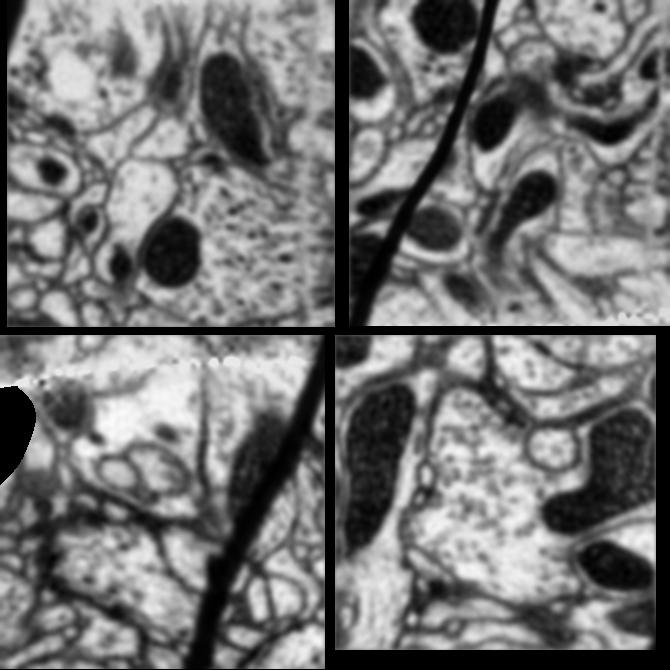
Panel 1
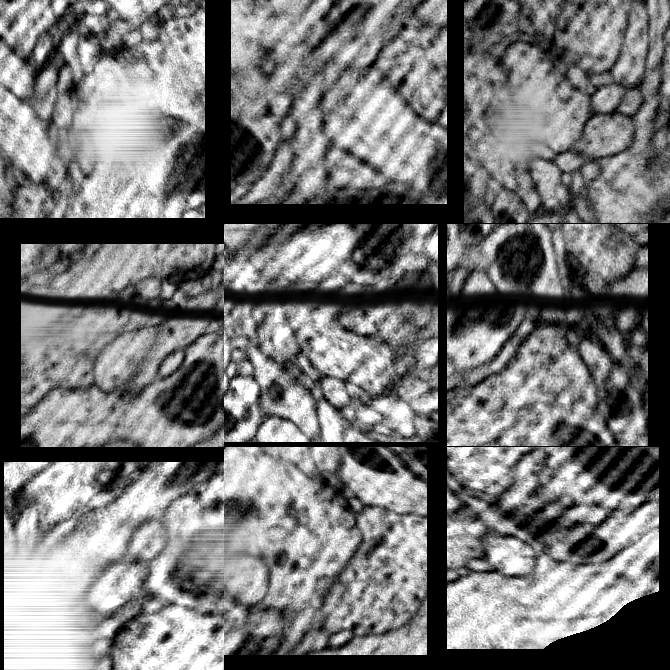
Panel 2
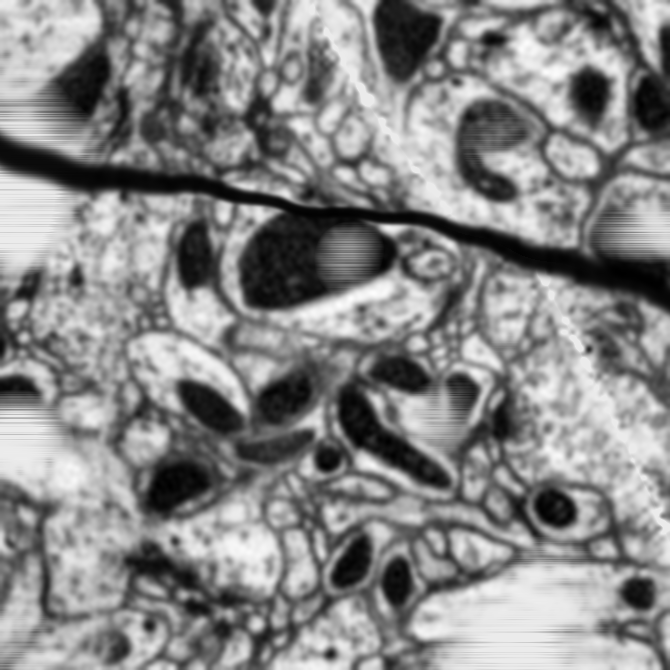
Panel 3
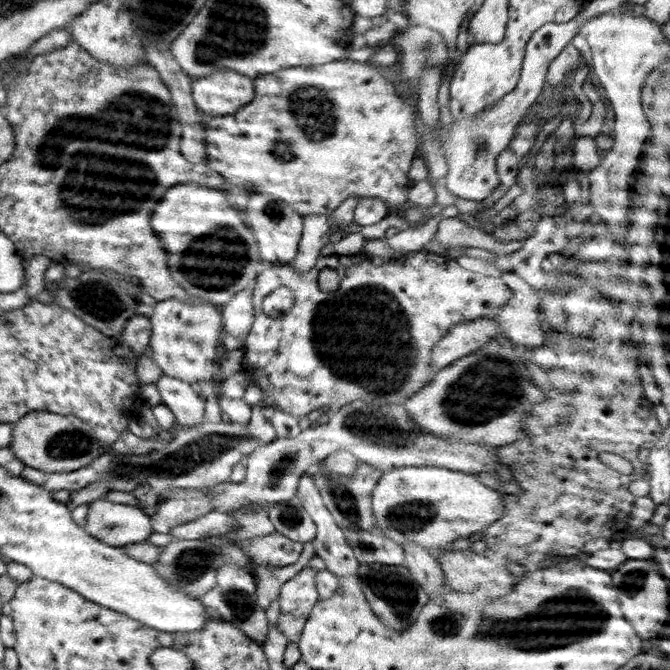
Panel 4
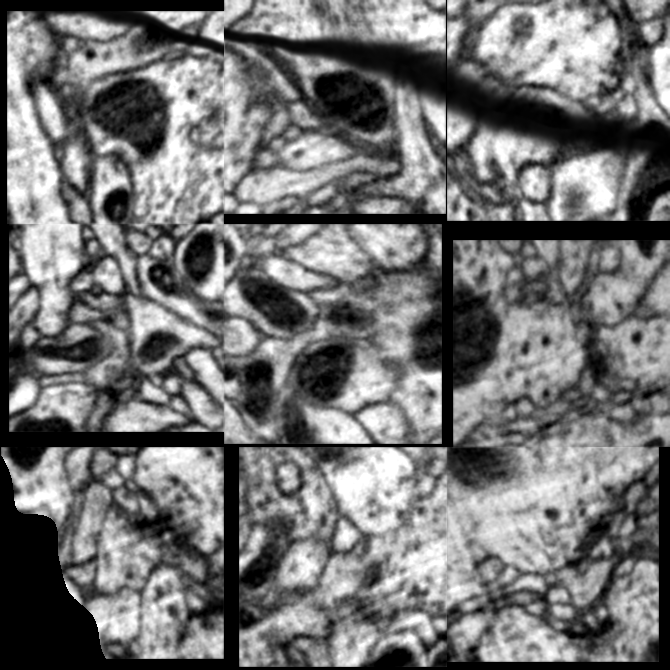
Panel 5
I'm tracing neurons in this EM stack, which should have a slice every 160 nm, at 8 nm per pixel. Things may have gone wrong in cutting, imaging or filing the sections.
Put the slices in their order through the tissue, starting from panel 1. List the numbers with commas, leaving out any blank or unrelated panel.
1, 2, 5, 3, 4

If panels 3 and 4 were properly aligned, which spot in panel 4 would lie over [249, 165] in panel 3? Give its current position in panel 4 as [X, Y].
[488, 252]

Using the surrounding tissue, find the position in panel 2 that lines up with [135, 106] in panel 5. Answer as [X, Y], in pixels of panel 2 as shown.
[628, 474]

